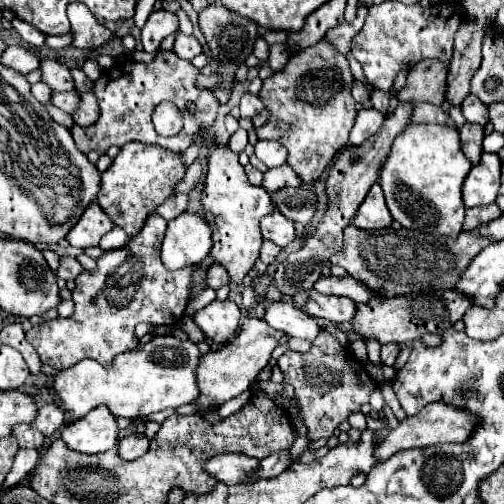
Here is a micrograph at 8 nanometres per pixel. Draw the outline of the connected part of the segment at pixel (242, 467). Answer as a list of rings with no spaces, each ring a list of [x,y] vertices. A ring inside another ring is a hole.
[[[226,453],[220,457],[212,457],[204,469],[208,469],[208,475],[212,475],[216,481],[224,481],[226,485],[236,485],[236,481],[246,481],[256,469],[260,467],[260,461],[244,455],[244,453]]]

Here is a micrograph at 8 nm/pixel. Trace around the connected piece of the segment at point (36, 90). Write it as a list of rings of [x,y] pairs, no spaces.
[[[37,82],[31,86],[34,97],[42,104],[51,104],[51,89],[43,82]]]

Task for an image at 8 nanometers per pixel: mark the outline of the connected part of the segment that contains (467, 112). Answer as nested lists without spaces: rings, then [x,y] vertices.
[[[468,95],[462,101],[460,109],[462,109],[462,115],[466,117],[466,121],[478,123],[478,125],[486,125],[488,123],[488,107],[476,95]]]

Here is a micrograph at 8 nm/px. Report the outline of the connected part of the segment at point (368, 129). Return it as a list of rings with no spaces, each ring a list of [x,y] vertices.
[[[360,109],[356,123],[350,131],[350,145],[362,145],[368,137],[376,133],[376,129],[382,125],[384,115],[376,109]]]

